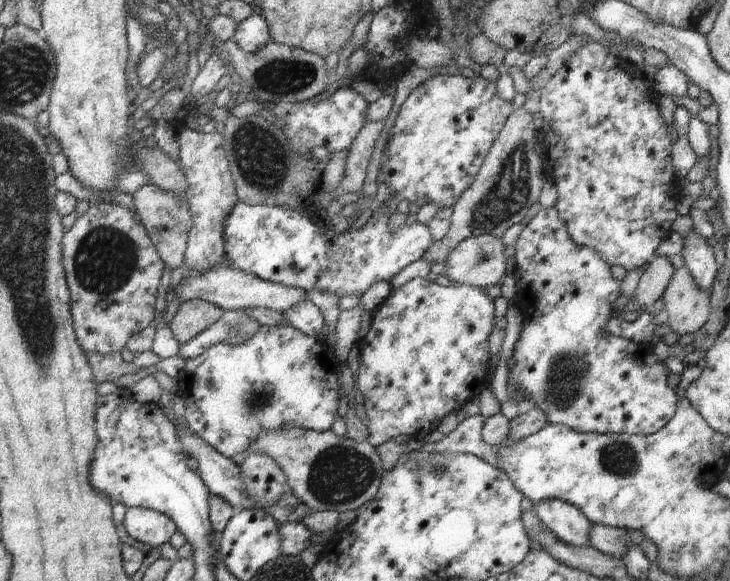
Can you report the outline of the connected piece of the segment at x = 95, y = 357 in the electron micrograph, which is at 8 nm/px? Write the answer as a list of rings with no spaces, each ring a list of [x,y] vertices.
[[[82,350],[86,358],[88,358],[88,364],[92,368],[94,380],[98,382],[98,385],[103,382],[115,382],[120,377],[126,374],[134,374],[138,370],[134,364],[124,362],[118,352],[104,356],[104,354],[98,352]]]

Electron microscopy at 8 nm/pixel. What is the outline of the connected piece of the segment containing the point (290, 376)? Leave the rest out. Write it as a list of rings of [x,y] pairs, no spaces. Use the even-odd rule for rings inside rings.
[[[260,326],[260,330],[242,345],[214,344],[196,358],[189,359],[178,374],[180,396],[186,402],[184,419],[189,428],[225,458],[248,450],[260,432],[302,428],[315,432],[331,430],[336,420],[338,402],[344,394],[338,379],[338,362],[328,356],[327,345],[320,338],[302,334],[292,326]]]

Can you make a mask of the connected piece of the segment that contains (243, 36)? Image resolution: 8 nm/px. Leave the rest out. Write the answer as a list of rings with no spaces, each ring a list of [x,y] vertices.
[[[252,14],[244,22],[237,24],[232,41],[246,54],[258,52],[270,43],[270,28],[261,14]]]

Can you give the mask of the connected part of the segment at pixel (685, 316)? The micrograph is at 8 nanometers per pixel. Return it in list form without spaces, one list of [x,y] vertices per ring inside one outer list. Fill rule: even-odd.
[[[685,266],[676,269],[662,300],[668,312],[667,324],[679,337],[696,334],[708,321],[710,296],[700,292]]]

